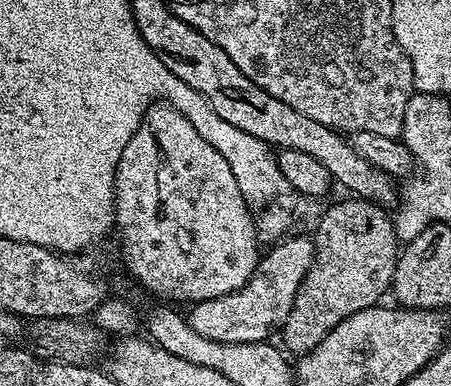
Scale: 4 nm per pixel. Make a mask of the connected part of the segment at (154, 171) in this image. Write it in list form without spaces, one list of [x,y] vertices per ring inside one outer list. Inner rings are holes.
[[[154,102],[150,108],[145,111],[145,118],[141,125],[135,130],[135,134],[131,134],[131,142],[127,142],[127,146],[123,146],[123,154],[119,158],[119,166],[117,167],[117,183],[115,185],[115,208],[116,210],[124,210],[129,208],[129,216],[139,220],[143,224],[143,228],[153,234],[155,238],[167,242],[169,238],[177,238],[181,244],[195,244],[201,246],[199,252],[199,260],[197,264],[201,266],[201,270],[197,274],[189,275],[191,286],[195,286],[195,290],[191,290],[191,302],[198,300],[210,300],[216,296],[225,296],[228,292],[235,292],[248,282],[249,277],[253,274],[253,269],[257,267],[259,259],[259,241],[257,238],[257,230],[255,227],[254,217],[249,216],[251,211],[250,205],[247,203],[244,194],[239,190],[239,182],[235,182],[235,174],[231,174],[231,166],[227,166],[227,158],[223,158],[223,154],[219,154],[219,150],[215,150],[215,146],[211,146],[211,142],[207,142],[207,138],[203,138],[203,134],[199,134],[199,130],[195,130],[195,126],[191,126],[191,122],[183,114],[179,114],[179,110],[168,102]]]

